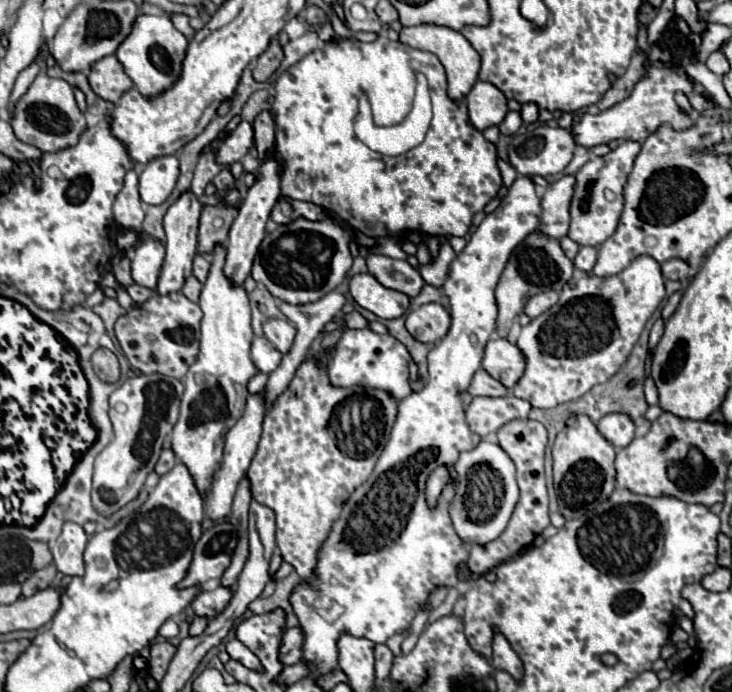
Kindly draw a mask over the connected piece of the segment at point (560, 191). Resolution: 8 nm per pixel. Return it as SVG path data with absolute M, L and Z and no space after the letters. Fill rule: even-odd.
M574 174L562 176L556 184L550 184L542 196L540 228L556 240L568 232L568 200L572 200L572 184L576 184Z

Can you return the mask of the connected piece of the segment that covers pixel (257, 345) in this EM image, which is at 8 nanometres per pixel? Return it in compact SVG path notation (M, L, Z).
M264 336L252 340L252 362L260 372L264 374L274 372L280 366L280 360L282 360L282 354Z

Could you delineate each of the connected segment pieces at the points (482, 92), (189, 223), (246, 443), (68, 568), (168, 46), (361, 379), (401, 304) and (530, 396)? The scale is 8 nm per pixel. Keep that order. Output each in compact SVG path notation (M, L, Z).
M482 80L474 84L470 94L466 96L466 104L470 122L478 130L484 130L488 126L498 126L508 112L506 96L500 94L500 90L494 84Z
M186 190L180 194L180 198L168 208L164 216L164 230L166 230L166 260L158 278L156 292L158 294L170 294L180 292L184 280L192 274L192 258L196 256L196 232L198 232L198 220L200 220L202 204L194 196L192 190Z
M258 392L258 394L250 394L248 396L248 402L246 402L246 410L242 414L242 418L234 424L234 428L226 434L226 446L224 446L224 460L222 460L222 466L218 468L216 476L214 476L214 482L212 482L212 490L210 490L210 496L206 498L204 506L206 506L206 516L216 520L216 522L222 522L230 510L232 510L232 498L236 494L236 488L238 488L238 482L244 478L248 466L250 466L250 460L256 452L256 446L260 442L260 434L262 434L262 422L264 422L264 416L266 416L266 392Z
M72 522L64 524L62 534L52 544L54 564L62 574L68 574L68 576L84 574L82 554L86 550L86 544L88 544L88 536L80 524L72 524Z
M140 14L132 22L132 32L116 50L116 58L124 66L124 72L130 76L134 86L148 98L160 94L162 90L170 88L174 80L180 76L180 64L186 52L188 40L182 32L178 32L170 20L170 16L160 14Z
M368 328L346 330L336 344L336 352L334 352L334 358L330 360L328 376L334 386L364 384L368 388L382 388L390 392L394 398L402 400L412 392L410 380L408 380L408 364L410 364L410 354L406 346L398 342L394 336L376 334Z
M356 274L350 280L350 294L358 306L382 320L400 318L410 306L410 298L402 292L384 288L372 274Z
M638 256L630 262L626 270L610 278L596 278L588 274L576 274L560 292L560 300L548 312L530 320L528 326L520 330L516 346L526 358L526 368L522 378L512 388L512 394L528 400L534 408L554 408L558 404L578 400L592 386L606 382L616 370L626 362L632 346L636 344L644 324L654 314L664 298L664 278L660 264L650 256Z

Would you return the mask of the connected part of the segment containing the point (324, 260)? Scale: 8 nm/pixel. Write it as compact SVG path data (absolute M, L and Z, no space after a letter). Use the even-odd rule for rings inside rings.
M298 218L288 226L272 224L262 240L262 254L258 254L254 260L252 276L256 282L266 284L272 296L284 302L290 304L316 302L318 298L332 292L350 270L352 266L352 256L348 250L350 240L352 234L330 218L322 222Z

